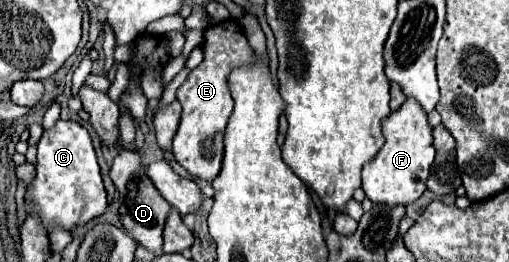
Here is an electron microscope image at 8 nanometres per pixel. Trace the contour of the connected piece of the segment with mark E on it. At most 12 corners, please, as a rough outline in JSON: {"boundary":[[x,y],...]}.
{"boundary":[[236,20],[208,26],[176,92],[176,162],[212,182],[234,104],[228,74],[254,52]]}

